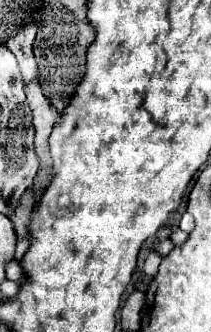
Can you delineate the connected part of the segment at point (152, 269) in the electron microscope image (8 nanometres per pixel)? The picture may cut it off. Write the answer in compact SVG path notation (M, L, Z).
M150 252L150 254L148 254L148 258L146 258L146 262L144 262L144 272L146 272L148 278L154 278L154 276L158 274L160 262L162 262L162 256L160 256L158 252Z

